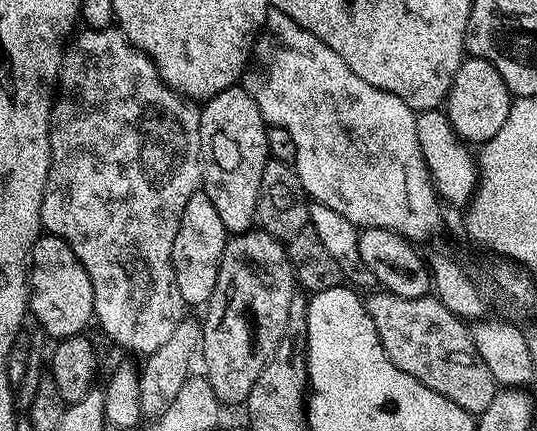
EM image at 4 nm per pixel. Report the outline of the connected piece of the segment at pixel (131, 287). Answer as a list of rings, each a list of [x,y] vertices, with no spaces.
[[[84,27],[67,42],[60,64],[58,92],[55,94],[50,115],[50,171],[44,188],[40,223],[45,234],[60,237],[71,247],[74,255],[78,255],[86,275],[90,275],[90,283],[94,287],[95,324],[98,323],[104,328],[105,335],[114,344],[121,345],[132,353],[140,353],[139,355],[158,351],[170,339],[170,335],[174,335],[174,331],[186,317],[186,306],[174,279],[172,252],[174,235],[178,235],[178,223],[182,219],[182,210],[186,208],[190,195],[194,195],[202,185],[200,111],[201,106],[197,102],[177,93],[160,78],[156,64],[144,52],[131,45],[128,37],[120,32],[119,28]]]

